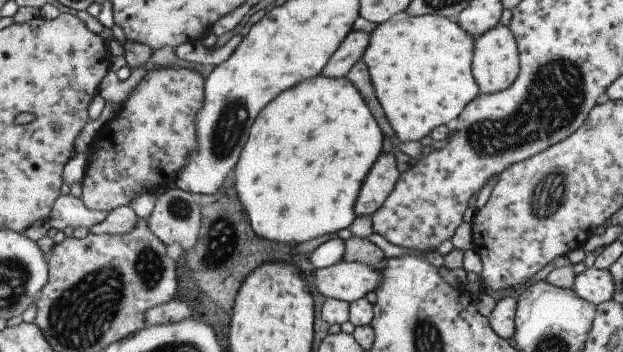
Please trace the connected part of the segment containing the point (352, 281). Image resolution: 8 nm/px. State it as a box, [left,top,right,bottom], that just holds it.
[313,262,381,303]

